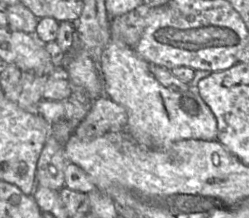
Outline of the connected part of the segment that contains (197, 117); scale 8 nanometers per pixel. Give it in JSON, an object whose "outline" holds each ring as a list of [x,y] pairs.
{"outline":[[[111,36],[101,57],[102,90],[115,103],[124,107],[128,114],[127,131],[140,145],[155,149],[168,149],[180,140],[196,139],[214,141],[217,139],[217,121],[209,106],[201,98],[197,88],[185,92],[171,91],[162,86],[150,71],[150,63],[137,55],[133,48]]]}

